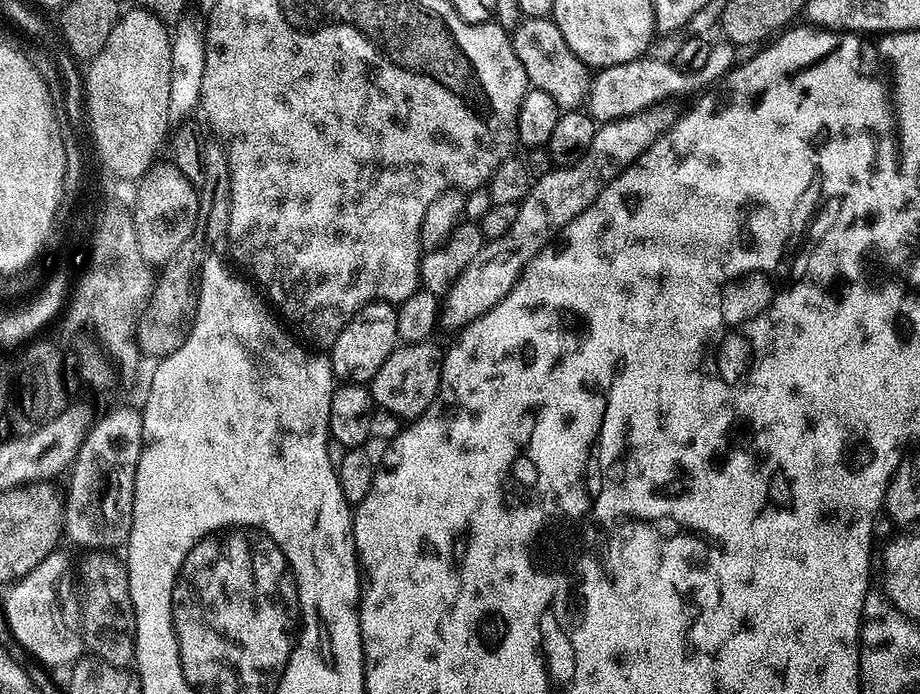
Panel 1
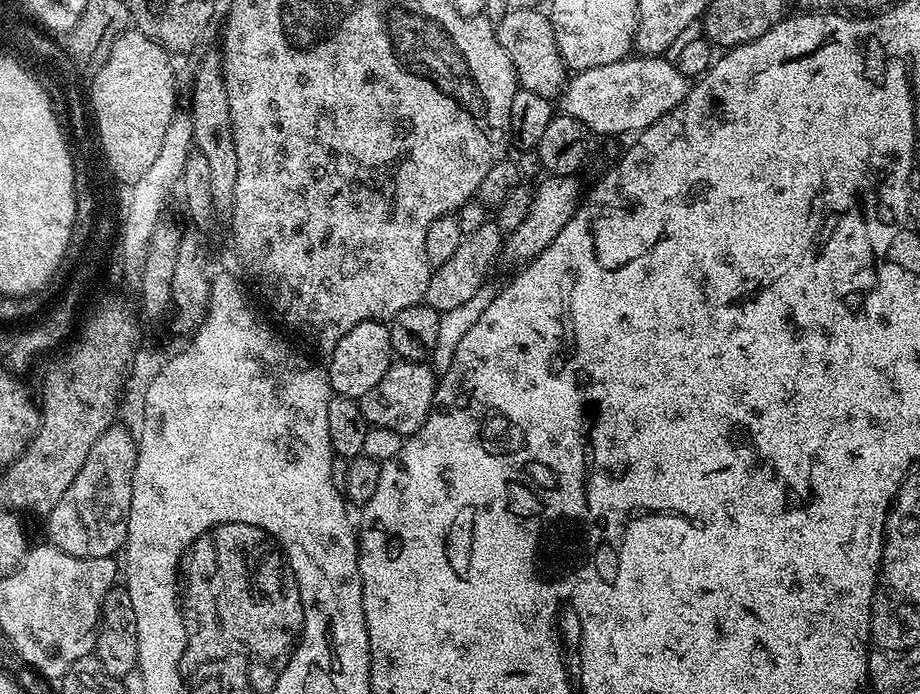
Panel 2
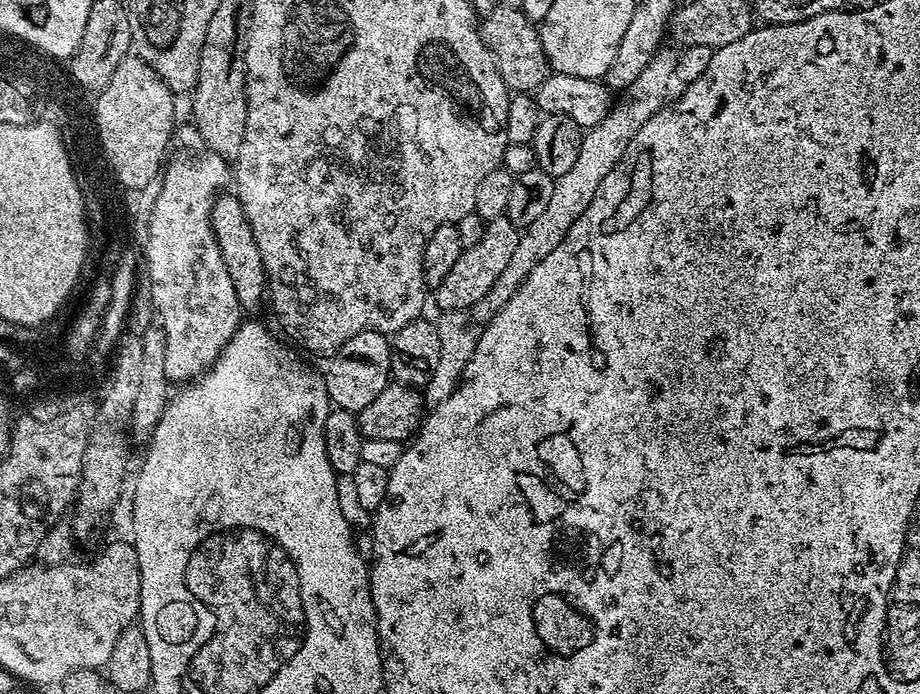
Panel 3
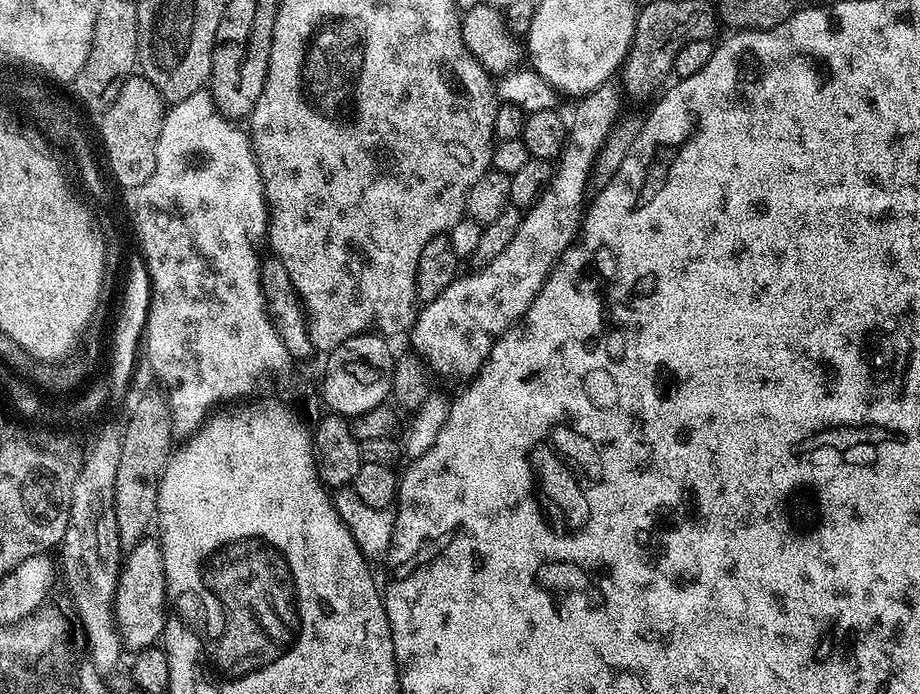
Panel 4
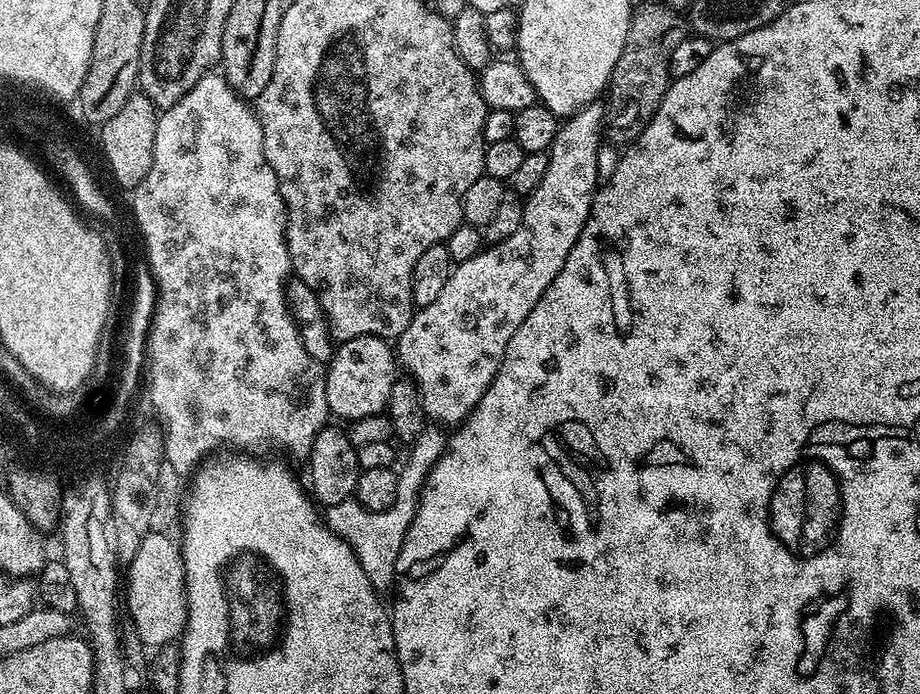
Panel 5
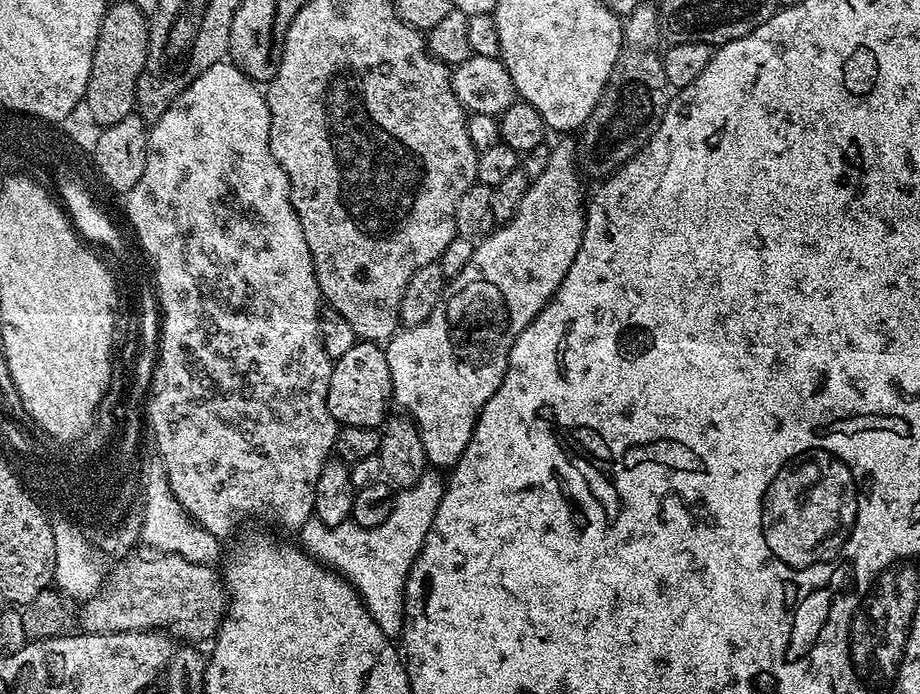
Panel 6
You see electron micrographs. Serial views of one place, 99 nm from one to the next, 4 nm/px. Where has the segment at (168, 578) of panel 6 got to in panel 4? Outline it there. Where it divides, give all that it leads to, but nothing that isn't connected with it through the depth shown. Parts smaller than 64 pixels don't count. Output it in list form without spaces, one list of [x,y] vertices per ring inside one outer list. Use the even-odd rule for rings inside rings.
[[[145,538],[130,549],[122,560],[120,577],[116,582],[114,620],[118,625],[121,645],[135,654],[143,648],[151,648],[164,635],[166,619],[166,593],[164,590],[164,567],[160,554],[160,541]]]

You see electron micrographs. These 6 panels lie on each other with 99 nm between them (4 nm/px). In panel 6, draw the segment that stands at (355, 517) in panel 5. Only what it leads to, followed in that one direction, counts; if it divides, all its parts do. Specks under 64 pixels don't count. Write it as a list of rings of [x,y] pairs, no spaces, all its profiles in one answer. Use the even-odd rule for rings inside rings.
[[[426,470],[422,474],[422,478],[418,478],[418,482],[414,482],[414,486],[402,488],[396,492],[394,510],[390,510],[390,518],[386,518],[386,522],[382,522],[382,526],[363,528],[351,522],[345,522],[338,526],[326,526],[326,522],[313,518],[307,520],[298,530],[301,540],[299,543],[309,556],[328,565],[333,572],[340,573],[344,579],[349,580],[355,586],[368,613],[378,622],[378,628],[382,630],[382,634],[396,638],[403,633],[406,578],[426,542],[426,534],[434,522],[434,514],[438,514],[438,506],[442,502],[445,487],[445,477],[439,471]]]

